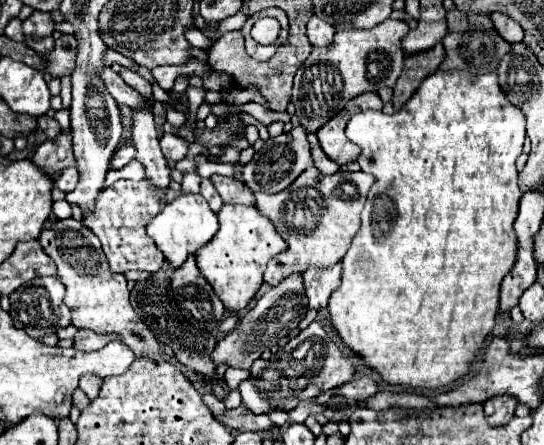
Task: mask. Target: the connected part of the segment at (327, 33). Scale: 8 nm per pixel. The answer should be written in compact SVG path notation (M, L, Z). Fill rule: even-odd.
M312 16L308 22L308 38L312 46L330 46L334 32L336 30L330 24L326 24L324 20L318 20L316 16Z

